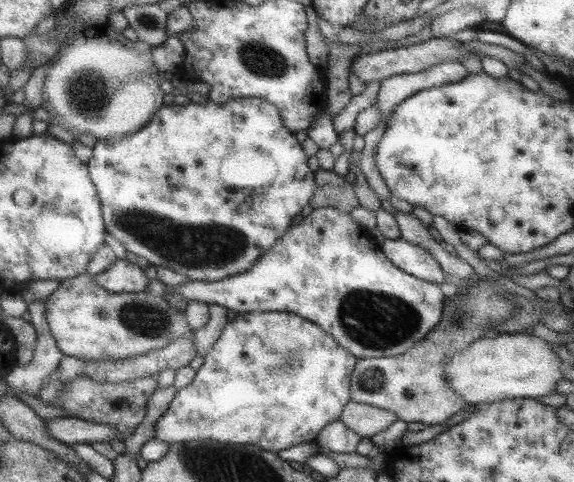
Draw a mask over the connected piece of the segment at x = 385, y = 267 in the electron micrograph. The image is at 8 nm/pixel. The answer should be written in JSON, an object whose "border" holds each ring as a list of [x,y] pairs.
{"border":[[[320,207],[314,208],[313,211],[307,215],[307,217],[300,217],[291,227],[287,230],[287,233],[281,239],[277,240],[269,251],[266,251],[247,271],[240,274],[235,274],[229,277],[217,281],[199,281],[189,280],[185,285],[178,285],[177,287],[170,287],[161,283],[158,279],[150,280],[146,291],[154,296],[165,297],[167,292],[173,292],[178,296],[184,297],[188,303],[192,300],[202,301],[206,304],[217,304],[227,309],[232,309],[234,312],[291,312],[297,314],[299,317],[304,317],[306,320],[312,321],[315,325],[325,330],[337,343],[347,349],[349,353],[352,353],[355,357],[387,357],[392,355],[399,355],[403,352],[407,352],[419,340],[422,340],[431,330],[432,327],[438,324],[443,313],[443,291],[439,288],[439,284],[431,281],[425,281],[405,273],[402,269],[395,266],[394,263],[385,255],[385,252],[381,249],[380,245],[375,243],[375,239],[371,237],[370,230],[365,226],[362,226],[358,221],[355,221],[351,217],[350,212],[340,210],[336,207]]]}

